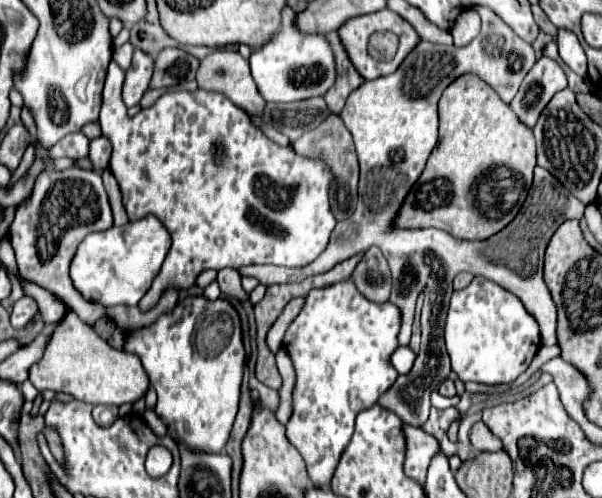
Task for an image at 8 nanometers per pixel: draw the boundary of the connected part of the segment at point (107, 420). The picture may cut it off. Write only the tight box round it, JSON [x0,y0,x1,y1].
[92,405,118,425]

